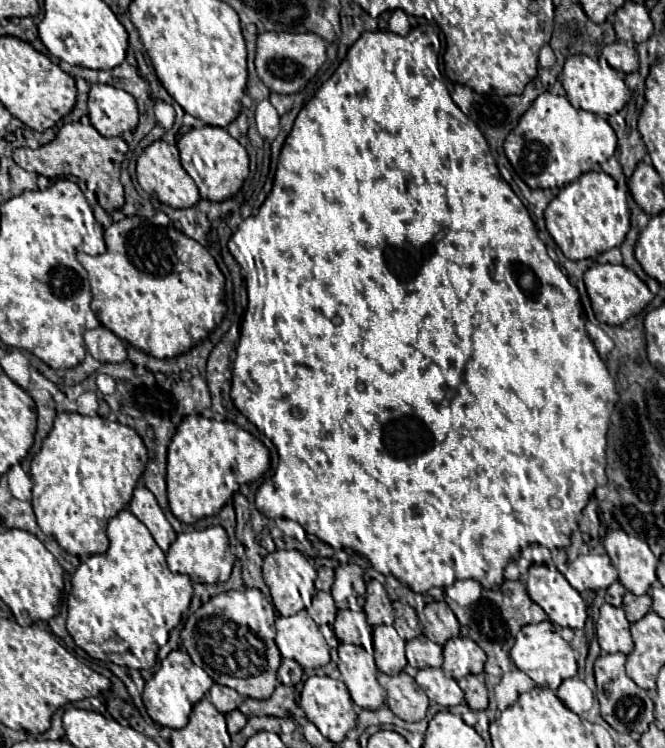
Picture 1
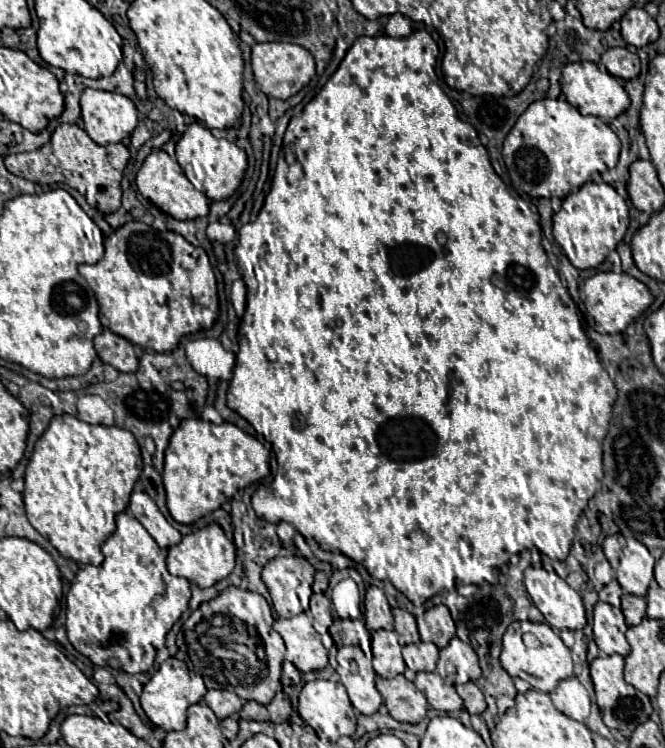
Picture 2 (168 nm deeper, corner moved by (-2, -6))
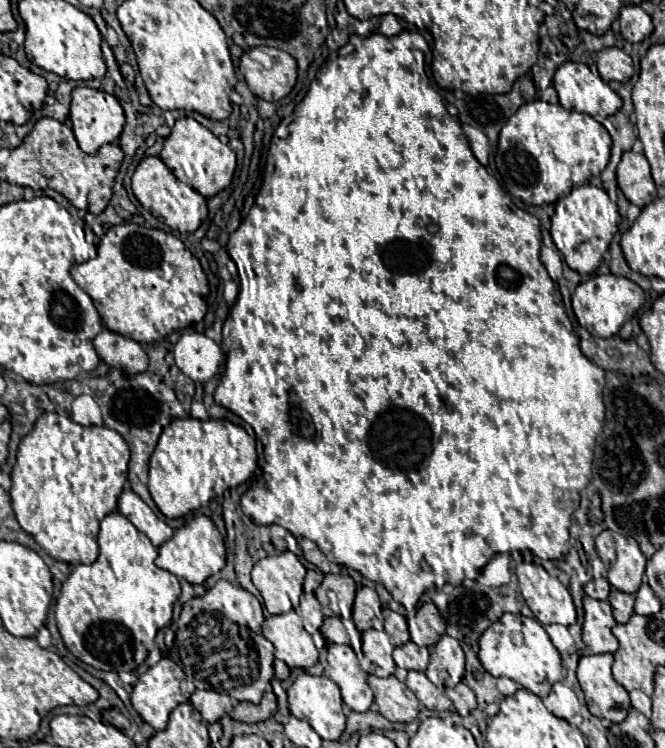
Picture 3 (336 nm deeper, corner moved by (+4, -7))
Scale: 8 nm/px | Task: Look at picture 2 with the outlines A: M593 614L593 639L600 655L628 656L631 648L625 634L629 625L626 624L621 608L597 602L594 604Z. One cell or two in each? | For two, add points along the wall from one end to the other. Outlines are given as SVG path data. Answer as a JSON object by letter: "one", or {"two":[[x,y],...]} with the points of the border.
{"A":"one"}

